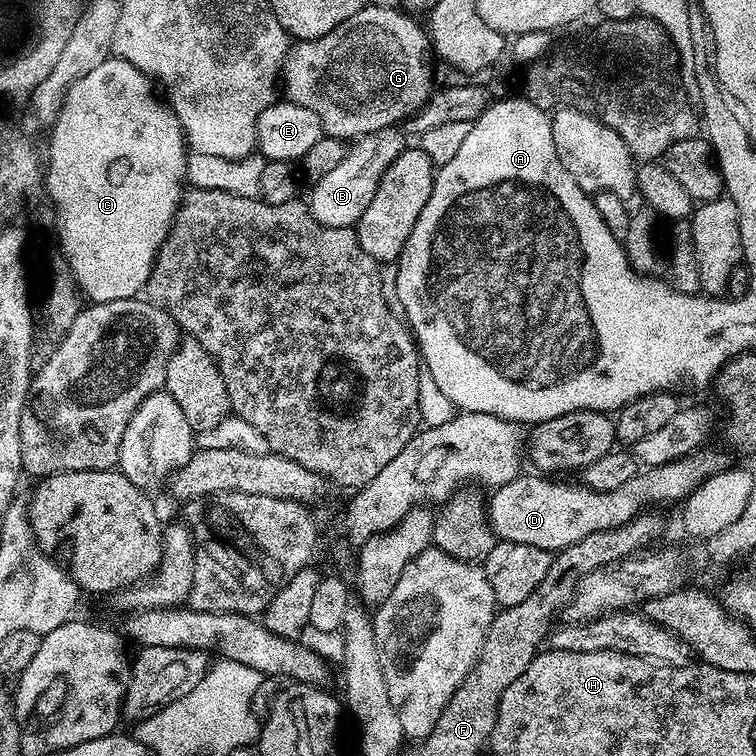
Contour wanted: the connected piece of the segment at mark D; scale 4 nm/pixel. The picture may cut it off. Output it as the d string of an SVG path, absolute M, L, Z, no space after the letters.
M697 450L692 453L691 456L683 456L680 460L672 460L668 464L663 464L657 468L644 468L640 470L636 476L630 478L628 482L623 482L622 486L617 489L610 490L609 492L596 492L592 488L581 486L579 483L573 482L573 484L554 484L553 479L545 478L540 474L532 474L536 476L527 476L527 474L521 474L514 477L510 482L506 482L506 486L495 489L487 497L486 500L486 519L488 521L488 527L491 528L493 534L497 536L500 540L505 540L506 542L522 542L522 546L538 546L542 550L546 550L550 553L561 552L566 546L570 546L574 542L582 542L582 538L586 538L586 534L594 534L598 530L608 530L610 528L617 528L622 526L626 522L630 522L635 516L639 516L641 512L651 509L653 506L660 506L656 504L676 504L679 505L681 502L688 499L688 495L695 490L698 485L704 480L709 480L714 474L724 471L725 468L729 467L730 460L728 460L729 453L724 452L703 452L704 450Z

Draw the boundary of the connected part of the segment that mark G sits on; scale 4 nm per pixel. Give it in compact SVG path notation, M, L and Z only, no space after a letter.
M374 2L369 3L367 8L358 10L358 14L354 14L350 18L346 18L346 22L342 22L334 30L330 30L330 34L322 34L322 38L314 38L313 40L296 40L291 45L284 59L284 67L282 69L282 88L288 91L287 99L298 106L306 106L312 110L314 114L321 119L323 135L333 136L345 142L353 142L359 140L360 137L370 134L372 131L382 130L384 127L399 125L401 122L407 121L416 115L416 112L434 91L434 83L432 84L432 68L428 65L428 52L430 56L430 40L426 35L425 29L415 24L413 17L408 12L400 8L383 8Z

